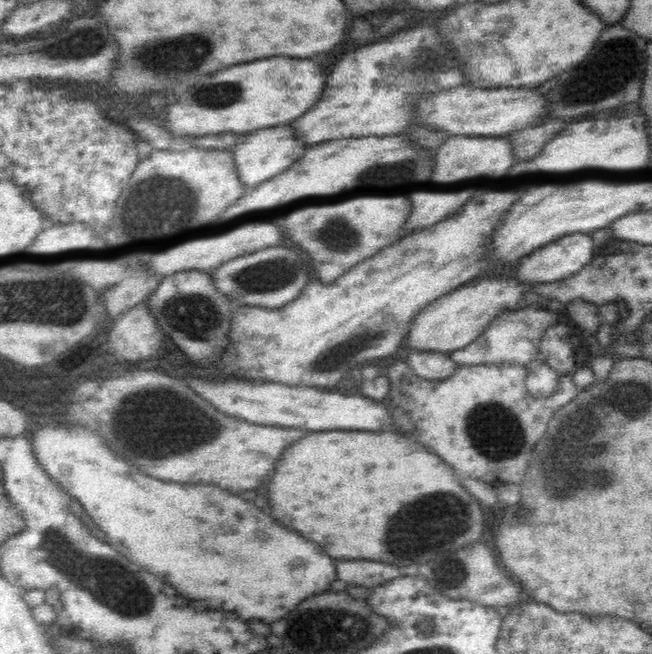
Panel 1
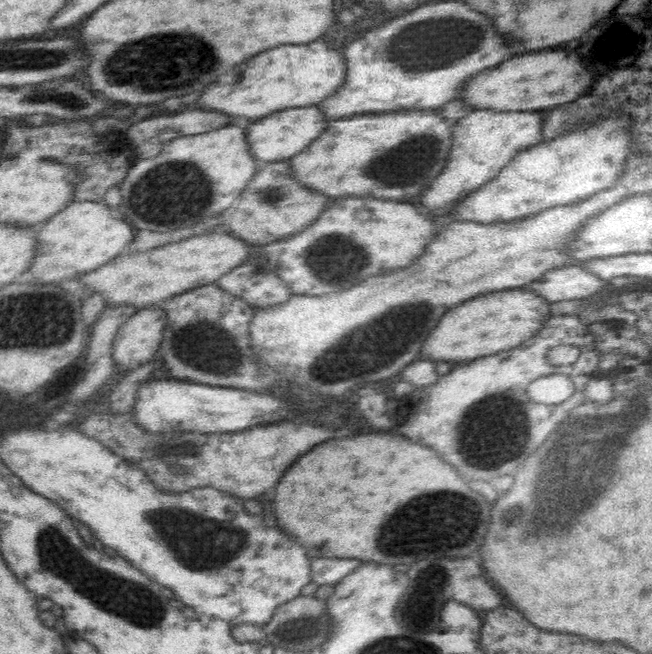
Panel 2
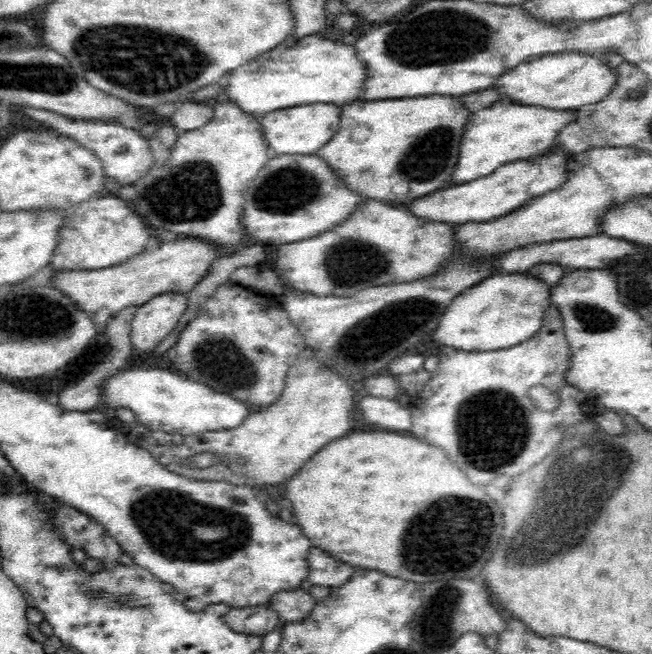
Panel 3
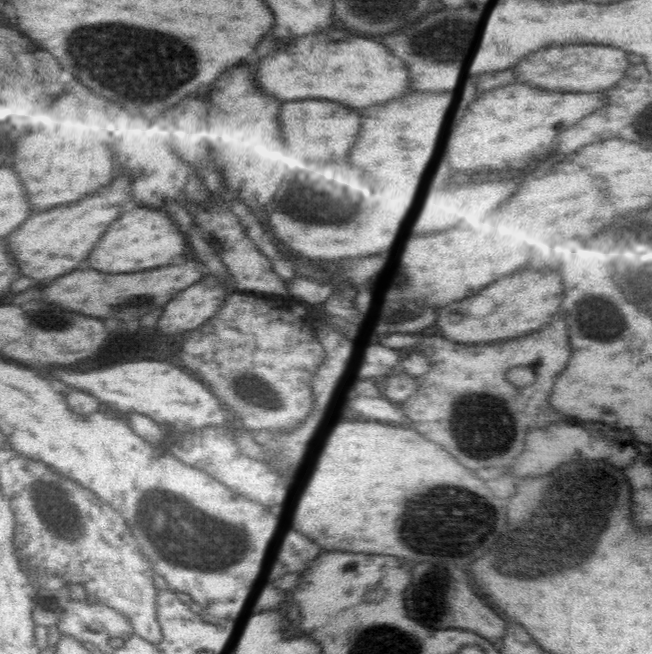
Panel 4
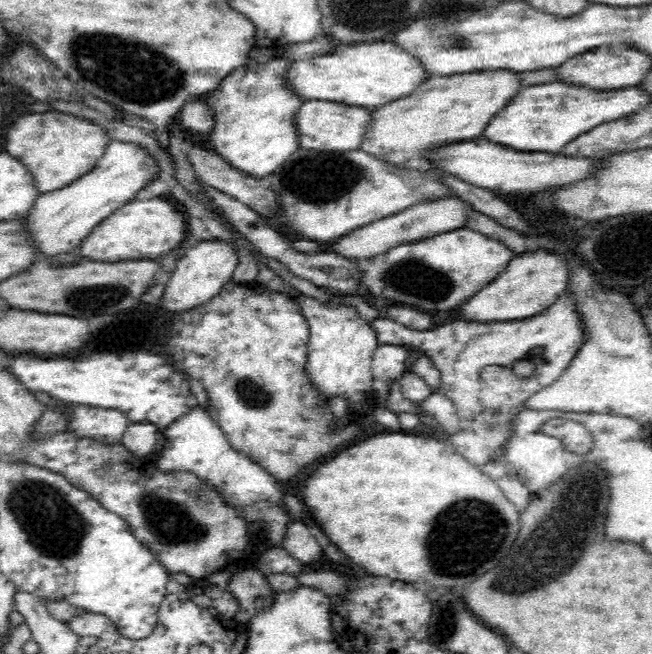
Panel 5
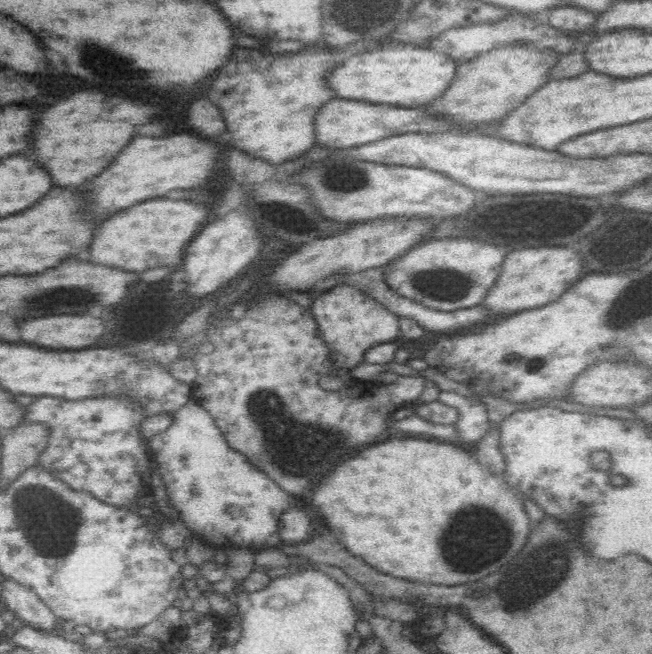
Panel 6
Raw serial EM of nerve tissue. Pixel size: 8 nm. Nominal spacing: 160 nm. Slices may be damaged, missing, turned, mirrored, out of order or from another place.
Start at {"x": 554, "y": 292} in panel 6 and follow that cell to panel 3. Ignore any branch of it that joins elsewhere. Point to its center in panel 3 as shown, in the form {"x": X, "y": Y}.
{"x": 508, "y": 310}

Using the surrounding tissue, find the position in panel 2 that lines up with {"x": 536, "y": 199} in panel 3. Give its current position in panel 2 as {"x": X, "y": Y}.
{"x": 547, "y": 208}

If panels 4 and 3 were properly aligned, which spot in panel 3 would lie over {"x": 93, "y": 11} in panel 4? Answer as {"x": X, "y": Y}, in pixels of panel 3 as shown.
{"x": 93, "y": 13}

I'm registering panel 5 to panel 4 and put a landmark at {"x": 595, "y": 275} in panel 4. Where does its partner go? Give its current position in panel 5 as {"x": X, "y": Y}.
{"x": 584, "y": 274}

